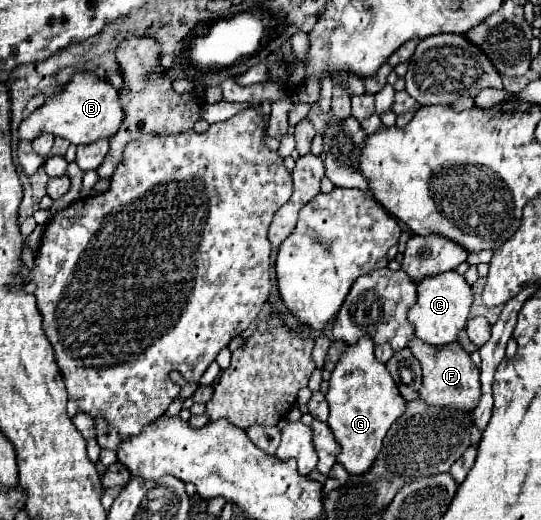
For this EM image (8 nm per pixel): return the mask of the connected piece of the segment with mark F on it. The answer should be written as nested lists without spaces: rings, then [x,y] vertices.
[[[413,338],[409,340],[409,348],[423,368],[423,384],[419,390],[419,398],[427,406],[471,412],[479,404],[479,398],[481,398],[479,368],[473,366],[469,354],[459,344],[449,344],[449,348],[433,348],[431,344],[425,344],[423,340]]]

